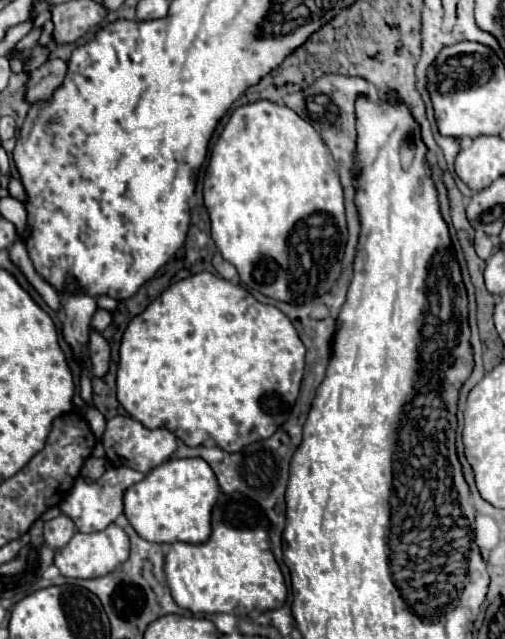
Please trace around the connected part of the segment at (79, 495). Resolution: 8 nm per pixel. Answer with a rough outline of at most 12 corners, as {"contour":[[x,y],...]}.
{"contour":[[112,467],[76,479],[62,503],[76,529],[94,533],[122,515],[122,493],[144,479]]}

